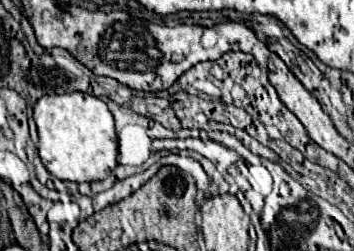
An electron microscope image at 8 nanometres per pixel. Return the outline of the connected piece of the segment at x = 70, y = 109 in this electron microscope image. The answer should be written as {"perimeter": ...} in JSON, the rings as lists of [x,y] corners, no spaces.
{"perimeter":[[[85,93],[45,95],[35,103],[39,155],[47,171],[63,181],[103,181],[117,167],[117,133],[107,105]]]}

